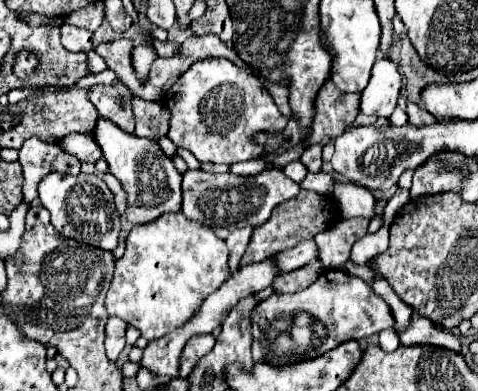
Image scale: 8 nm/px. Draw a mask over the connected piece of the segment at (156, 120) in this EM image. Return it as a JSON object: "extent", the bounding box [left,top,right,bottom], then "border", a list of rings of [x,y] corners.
{"extent":[134,98,168,140],"border":[[[134,98],[134,114],[136,114],[136,136],[144,136],[150,140],[158,140],[168,134],[168,108],[162,102],[144,102]]]}

